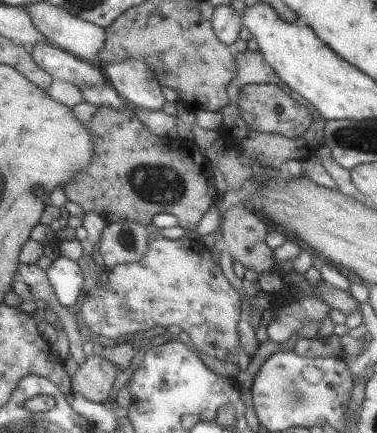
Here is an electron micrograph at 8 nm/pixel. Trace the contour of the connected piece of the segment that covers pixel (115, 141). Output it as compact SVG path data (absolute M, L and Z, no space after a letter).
M98 106L85 127L93 140L93 158L84 169L74 173L70 180L62 185L63 200L77 203L84 212L96 212L109 222L130 220L143 226L150 224L150 219L156 213L170 213L177 218L177 225L187 231L194 230L204 212L217 201L218 195L211 178L211 168L193 142L177 142L155 136L138 120L131 109L118 112L113 108Z

